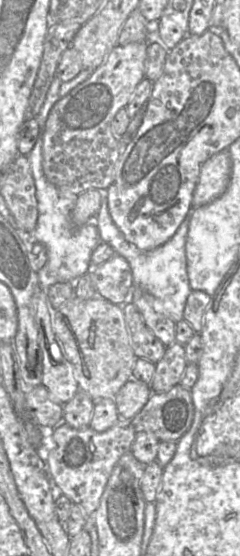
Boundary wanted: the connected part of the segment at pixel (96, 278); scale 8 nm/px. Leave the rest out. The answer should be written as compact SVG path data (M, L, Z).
M115 254L107 262L91 268L90 275L98 296L115 305L130 302L133 275L124 257Z

